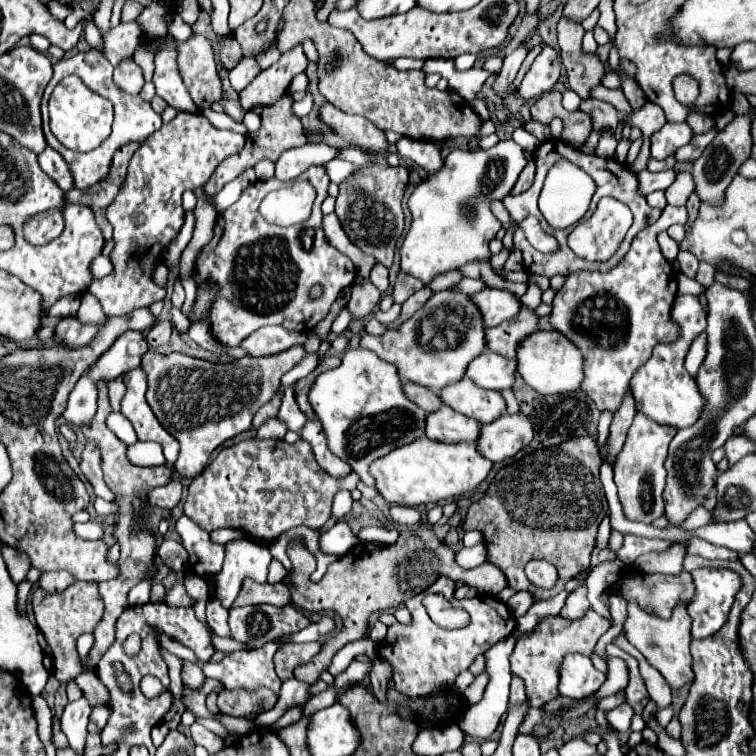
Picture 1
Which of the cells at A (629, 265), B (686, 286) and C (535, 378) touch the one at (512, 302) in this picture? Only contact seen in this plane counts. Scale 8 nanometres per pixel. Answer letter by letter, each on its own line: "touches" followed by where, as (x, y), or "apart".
A: apart
B: apart
C: apart

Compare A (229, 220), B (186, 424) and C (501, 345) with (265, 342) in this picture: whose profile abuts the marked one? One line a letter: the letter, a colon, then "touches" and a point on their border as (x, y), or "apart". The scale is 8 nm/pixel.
A: touches (262, 327)
B: touches (274, 353)
C: apart

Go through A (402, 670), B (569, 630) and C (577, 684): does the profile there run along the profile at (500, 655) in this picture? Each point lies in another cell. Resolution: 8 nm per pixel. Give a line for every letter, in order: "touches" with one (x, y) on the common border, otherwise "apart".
A: touches (496, 643)
B: touches (509, 656)
C: apart

